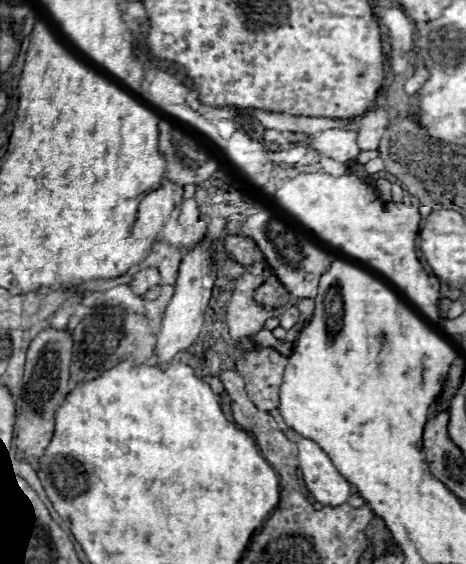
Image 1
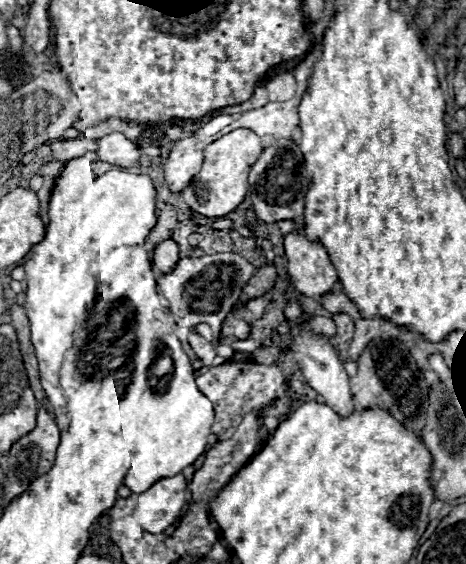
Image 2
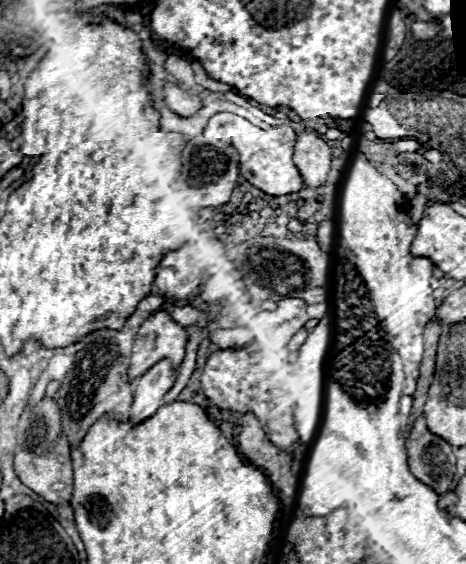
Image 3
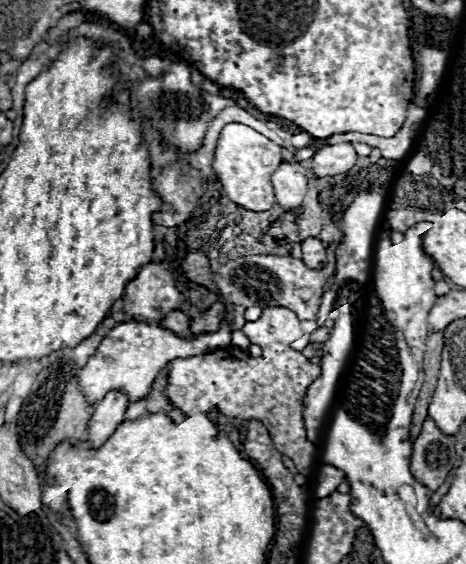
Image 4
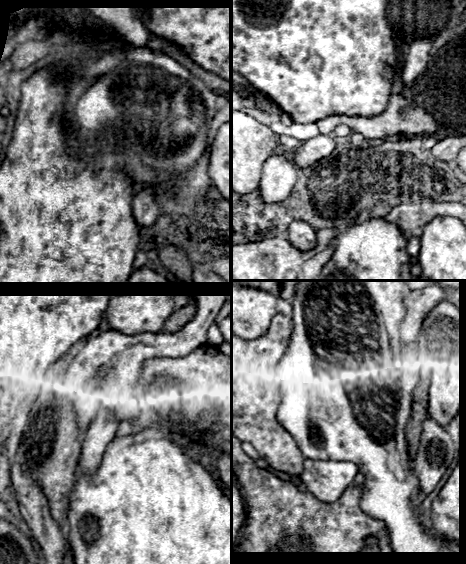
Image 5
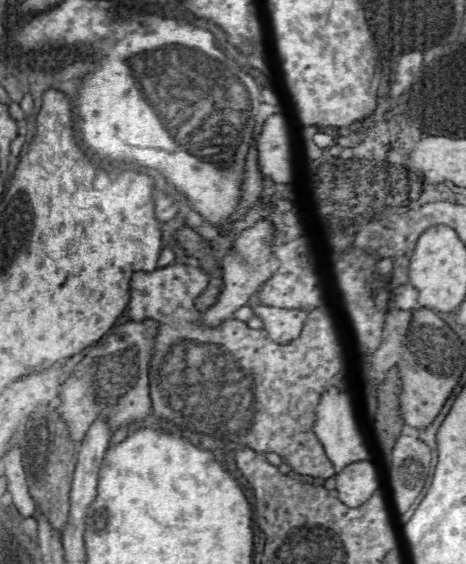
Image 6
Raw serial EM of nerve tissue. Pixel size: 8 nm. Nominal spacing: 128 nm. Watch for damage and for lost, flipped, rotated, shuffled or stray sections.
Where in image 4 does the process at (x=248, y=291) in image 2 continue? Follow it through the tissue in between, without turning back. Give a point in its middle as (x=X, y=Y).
(x=196, y=267)

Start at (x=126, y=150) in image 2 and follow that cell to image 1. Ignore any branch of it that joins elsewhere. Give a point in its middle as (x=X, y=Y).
(x=341, y=145)

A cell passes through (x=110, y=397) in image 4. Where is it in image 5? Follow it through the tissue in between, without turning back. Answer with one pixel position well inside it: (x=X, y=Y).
(x=103, y=431)

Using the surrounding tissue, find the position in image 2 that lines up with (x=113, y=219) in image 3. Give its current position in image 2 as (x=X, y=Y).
(x=379, y=229)

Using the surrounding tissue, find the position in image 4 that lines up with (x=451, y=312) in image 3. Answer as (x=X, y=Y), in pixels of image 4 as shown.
(x=459, y=314)

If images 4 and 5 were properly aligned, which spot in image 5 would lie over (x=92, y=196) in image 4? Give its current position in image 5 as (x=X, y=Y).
(x=84, y=193)

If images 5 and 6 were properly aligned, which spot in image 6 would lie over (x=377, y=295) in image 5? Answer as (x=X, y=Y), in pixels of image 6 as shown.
(x=362, y=314)

